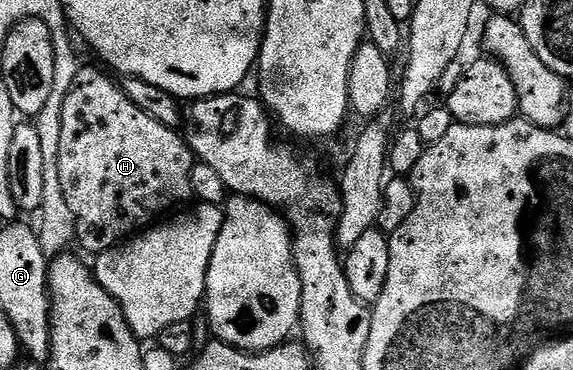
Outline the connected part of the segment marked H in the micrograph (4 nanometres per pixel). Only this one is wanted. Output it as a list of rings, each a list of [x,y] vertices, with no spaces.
[[[86,65],[81,66],[70,91],[66,93],[65,104],[62,105],[62,137],[58,152],[58,172],[62,190],[65,193],[67,205],[70,205],[70,210],[74,213],[74,221],[76,222],[75,242],[79,245],[81,243],[86,250],[92,251],[91,253],[110,250],[111,247],[115,247],[125,242],[129,237],[153,226],[157,220],[169,214],[167,211],[171,207],[177,206],[176,208],[179,208],[181,205],[187,204],[192,199],[190,173],[194,162],[192,150],[188,148],[187,142],[179,130],[162,125],[162,121],[154,121],[154,117],[146,117],[146,113],[142,113],[142,109],[138,109],[138,105],[134,105],[134,101],[130,101],[130,97],[126,97],[123,86],[115,83],[117,80],[115,78],[112,78],[113,80],[107,79],[103,75],[105,72],[100,71],[95,71],[94,68],[86,67]]]

